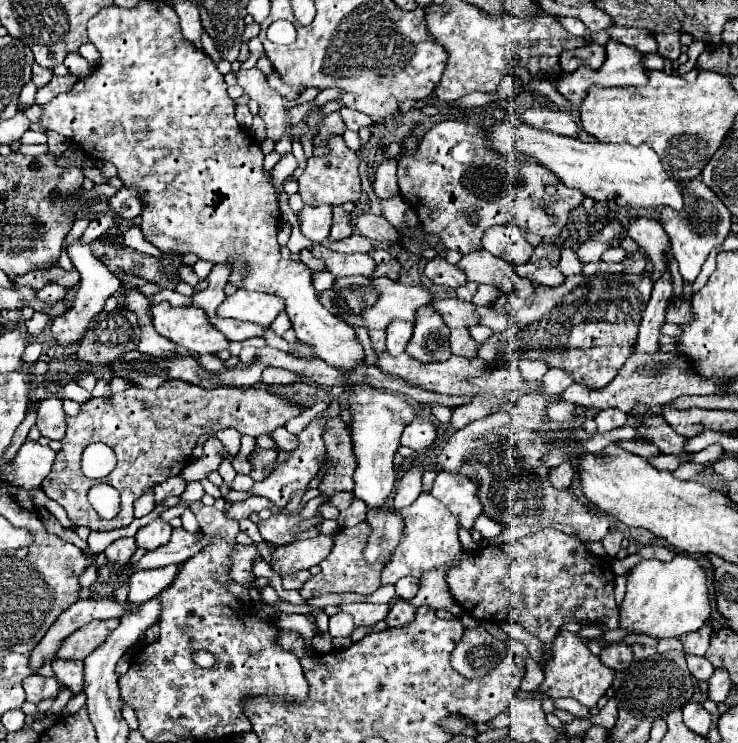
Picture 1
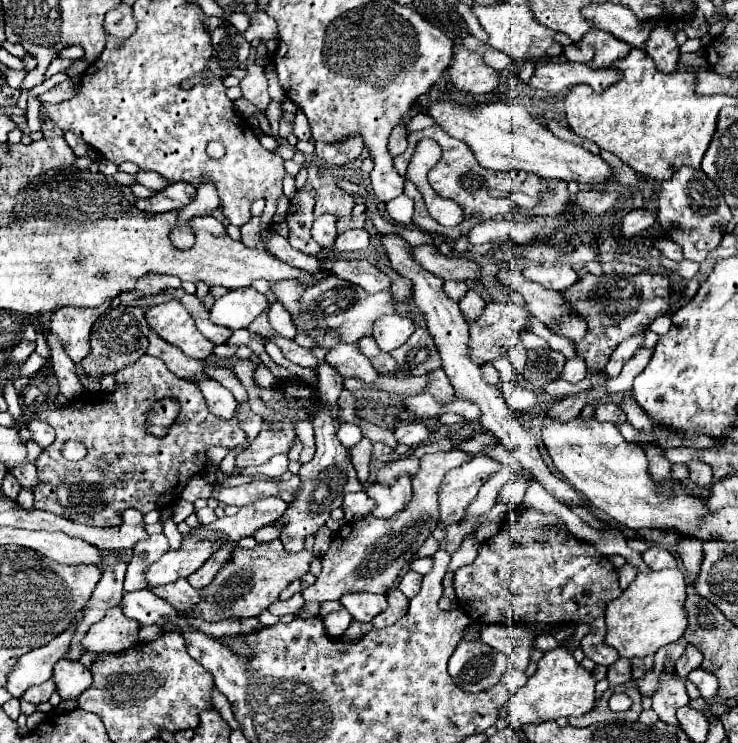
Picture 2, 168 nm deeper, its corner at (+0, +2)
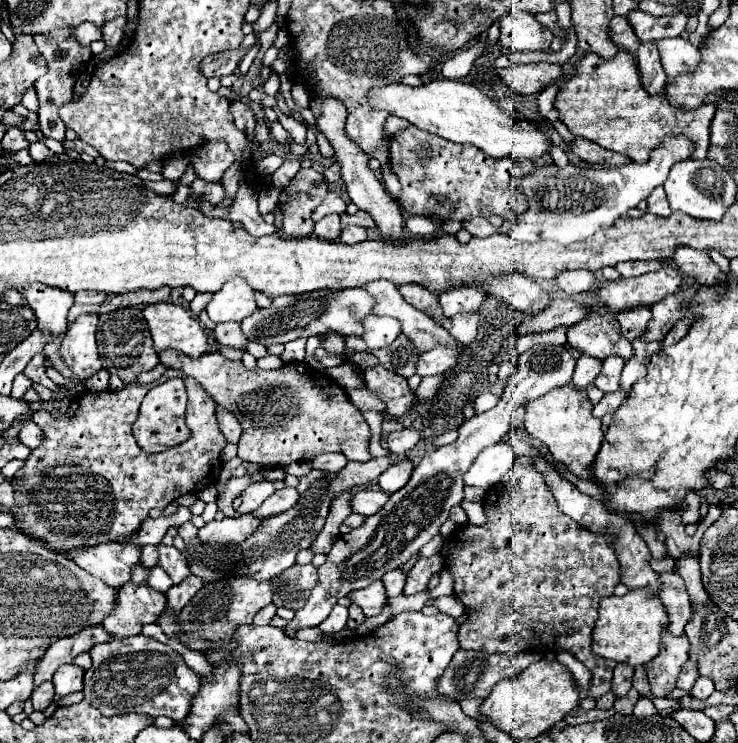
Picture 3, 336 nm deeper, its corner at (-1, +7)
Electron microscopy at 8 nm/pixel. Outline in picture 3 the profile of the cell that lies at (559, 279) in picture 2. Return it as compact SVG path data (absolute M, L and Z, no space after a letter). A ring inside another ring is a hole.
M569 270L569 272L559 272L555 276L555 284L567 294L579 294L593 288L595 276L589 270Z

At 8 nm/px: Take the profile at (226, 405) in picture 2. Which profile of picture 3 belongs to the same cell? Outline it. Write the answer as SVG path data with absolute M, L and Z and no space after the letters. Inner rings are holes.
M217 404L215 414L217 414L219 428L225 434L227 442L239 442L239 436L241 436L241 424L239 424L239 420L227 408L221 408L221 404Z

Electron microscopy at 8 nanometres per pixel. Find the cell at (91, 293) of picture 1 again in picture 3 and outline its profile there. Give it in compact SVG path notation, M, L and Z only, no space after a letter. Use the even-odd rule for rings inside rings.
M81 314L67 330L67 336L61 344L61 356L79 380L87 380L97 370L101 370L95 342L97 320L97 314Z

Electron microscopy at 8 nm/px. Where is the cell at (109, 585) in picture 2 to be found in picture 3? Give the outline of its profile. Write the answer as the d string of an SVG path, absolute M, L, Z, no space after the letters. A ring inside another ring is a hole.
M95 624L95 626L89 626L85 630L81 630L79 634L75 636L67 636L67 638L59 638L55 640L43 660L41 660L41 668L37 670L39 674L35 674L35 686L39 686L41 682L45 680L51 680L55 670L61 666L61 664L67 664L67 662L73 662L79 654L83 652L89 652L95 644L99 642L107 642L109 640L109 634L103 630L101 624Z

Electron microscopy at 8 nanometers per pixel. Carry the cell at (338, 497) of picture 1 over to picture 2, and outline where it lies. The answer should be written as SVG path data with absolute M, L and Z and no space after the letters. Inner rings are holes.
M356 491L356 493L348 493L348 497L344 497L342 509L344 509L346 521L360 521L376 509L376 501L372 501L364 491Z

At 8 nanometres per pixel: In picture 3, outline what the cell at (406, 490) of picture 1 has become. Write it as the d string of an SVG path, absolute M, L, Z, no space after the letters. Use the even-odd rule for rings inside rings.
M159 352L159 362L181 370L185 376L195 378L205 392L221 406L229 408L237 416L237 420L243 426L243 434L239 440L239 458L241 460L251 460L261 468L277 468L281 464L291 464L291 462L307 462L319 454L329 454L329 452L343 452L347 460L357 460L357 462L367 462L371 460L369 452L369 426L363 418L363 414L349 402L345 390L331 380L327 374L311 368L305 362L293 362L285 364L277 370L261 370L253 368L247 370L241 360L227 360L219 352L205 352L199 358L189 358L181 356L181 352Z

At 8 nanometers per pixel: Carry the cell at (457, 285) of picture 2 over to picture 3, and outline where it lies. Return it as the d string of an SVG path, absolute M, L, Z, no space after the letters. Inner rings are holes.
M473 286L451 288L451 290L445 290L439 294L439 304L447 318L455 316L457 312L473 312L479 308L479 304L483 300L485 300L485 294L475 290Z

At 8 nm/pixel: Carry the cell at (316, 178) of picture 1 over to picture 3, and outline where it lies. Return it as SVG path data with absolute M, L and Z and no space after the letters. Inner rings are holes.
M329 190L327 196L325 196L325 200L323 200L323 202L317 206L317 210L313 212L313 220L317 222L317 220L321 220L321 218L327 216L327 214L345 214L345 208L347 208L345 200L343 200L337 192Z

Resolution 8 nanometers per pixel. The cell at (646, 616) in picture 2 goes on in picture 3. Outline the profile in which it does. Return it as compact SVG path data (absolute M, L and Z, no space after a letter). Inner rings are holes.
M627 592L625 596L609 596L601 600L599 604L599 620L593 630L593 652L601 658L611 658L615 662L625 662L629 666L637 664L647 664L657 656L661 648L661 632L665 632L669 626L669 616L661 604L659 596L649 596L649 592Z

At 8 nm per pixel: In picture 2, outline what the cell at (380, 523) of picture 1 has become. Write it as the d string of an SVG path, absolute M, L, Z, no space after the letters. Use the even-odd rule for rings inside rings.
M400 475L394 485L382 485L374 483L366 489L368 497L376 501L376 509L372 511L374 517L392 517L400 509L404 509L410 501L412 495L412 485L410 485L410 475Z

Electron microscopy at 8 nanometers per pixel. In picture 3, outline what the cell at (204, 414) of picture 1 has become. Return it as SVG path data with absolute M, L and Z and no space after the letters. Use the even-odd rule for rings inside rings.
M167 368L153 384L125 386L119 392L85 392L73 398L67 412L59 418L49 410L35 410L33 422L45 432L45 442L29 454L25 466L11 482L15 488L15 522L19 530L43 540L55 552L85 544L119 542L139 528L151 508L163 508L183 494L217 484L221 472L219 454L225 448L225 436L221 436L215 406L197 380L185 378L175 368ZM175 376L185 380L189 394L185 414L191 430L189 440L165 452L147 454L131 434L131 426L145 394L155 384ZM71 442L79 446L69 450Z

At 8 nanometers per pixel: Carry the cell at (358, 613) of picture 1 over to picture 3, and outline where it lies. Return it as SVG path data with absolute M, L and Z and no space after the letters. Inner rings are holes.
M373 582L371 586L363 588L363 590L355 590L349 594L351 602L361 606L365 616L377 616L385 604L385 588L383 582Z

